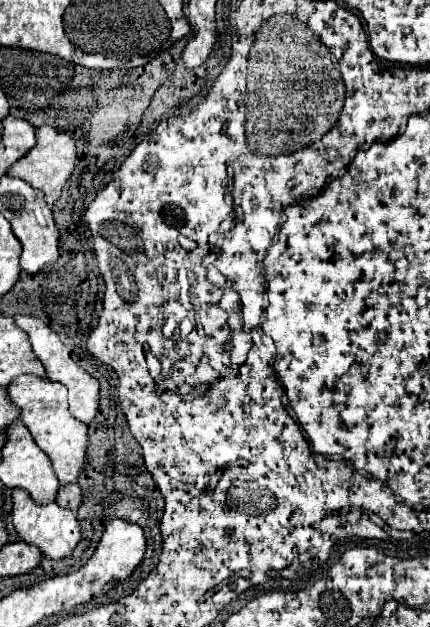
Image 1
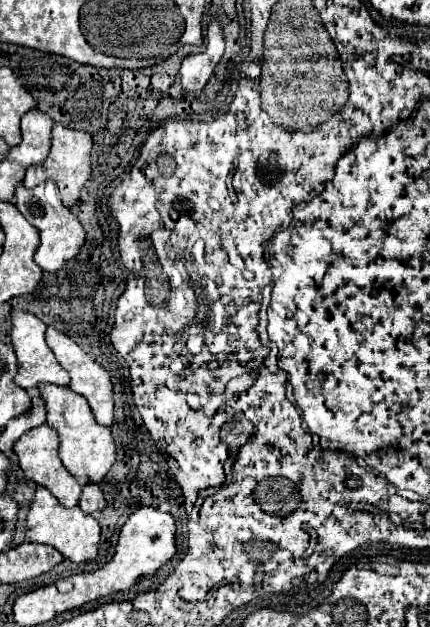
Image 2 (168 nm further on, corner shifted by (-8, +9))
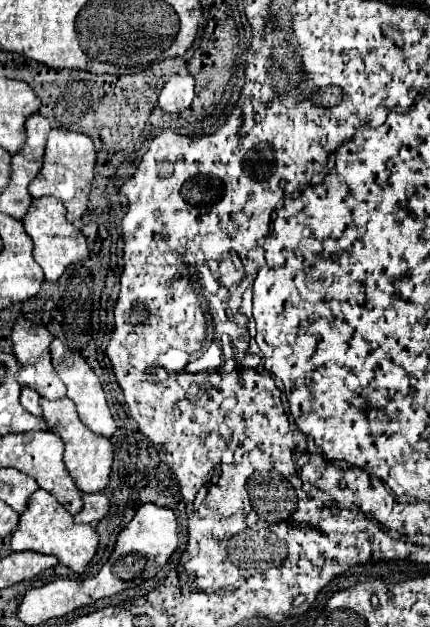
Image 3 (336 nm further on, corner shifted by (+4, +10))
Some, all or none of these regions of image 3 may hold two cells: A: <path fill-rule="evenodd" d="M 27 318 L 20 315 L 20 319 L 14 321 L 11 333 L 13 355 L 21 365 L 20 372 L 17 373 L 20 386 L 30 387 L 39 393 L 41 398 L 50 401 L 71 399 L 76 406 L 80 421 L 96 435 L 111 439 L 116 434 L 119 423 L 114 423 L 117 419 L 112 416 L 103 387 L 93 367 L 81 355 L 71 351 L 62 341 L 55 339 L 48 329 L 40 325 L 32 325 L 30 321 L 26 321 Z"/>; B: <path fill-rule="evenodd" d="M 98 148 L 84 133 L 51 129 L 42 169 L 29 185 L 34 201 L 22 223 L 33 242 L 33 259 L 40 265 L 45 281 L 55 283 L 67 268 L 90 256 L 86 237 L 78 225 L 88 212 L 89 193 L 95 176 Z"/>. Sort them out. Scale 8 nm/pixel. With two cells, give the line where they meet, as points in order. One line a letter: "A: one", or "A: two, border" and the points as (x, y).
A: two, border (55, 340), (49, 346), (51, 365), (57, 377), (65, 386), (67, 397)
B: two, border (34, 199), (44, 195), (54, 196), (63, 204), (66, 219), (77, 224)

